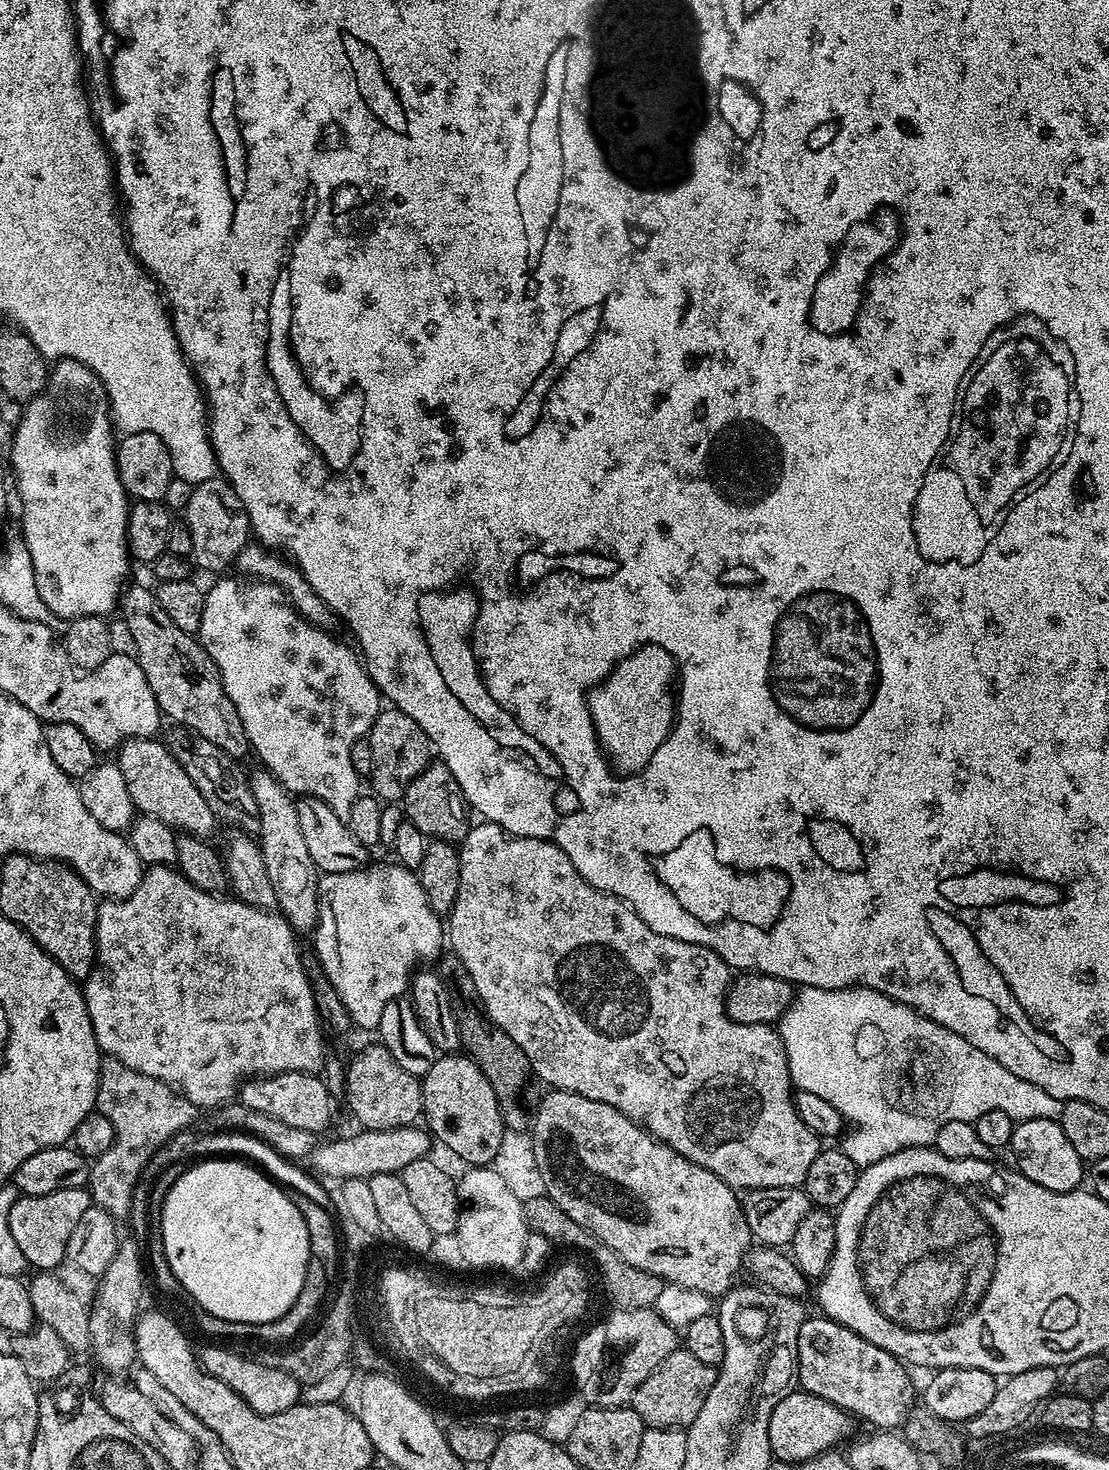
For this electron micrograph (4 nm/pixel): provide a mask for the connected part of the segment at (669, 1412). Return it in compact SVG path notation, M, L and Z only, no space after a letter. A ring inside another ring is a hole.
M677 1350L670 1354L651 1372L634 1390L631 1408L642 1418L649 1428L678 1428L686 1430L698 1418L698 1410L702 1410L702 1402L706 1402L706 1394L716 1381L717 1369L706 1362L698 1362L694 1354Z

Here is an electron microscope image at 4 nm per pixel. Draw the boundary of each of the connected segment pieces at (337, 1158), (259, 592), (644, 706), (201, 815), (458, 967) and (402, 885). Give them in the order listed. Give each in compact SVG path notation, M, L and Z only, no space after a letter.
M420 1126L373 1132L360 1130L357 1133L357 1136L352 1136L349 1140L332 1140L329 1144L317 1143L311 1154L310 1163L321 1172L319 1173L321 1177L329 1176L336 1182L343 1182L348 1179L367 1178L383 1172L399 1174L406 1166L410 1166L410 1162L425 1159L431 1153L428 1151L431 1150L432 1144L434 1145L433 1137Z
M259 578L240 579L244 580L220 580L204 592L200 644L218 666L222 686L230 702L234 702L238 718L242 718L251 751L254 756L256 752L260 764L293 797L318 798L347 822L362 783L350 764L350 748L367 737L376 715L382 711L380 692L368 677L361 657L335 640L331 631L304 619L286 599L283 589Z
M645 644L624 660L619 660L612 673L588 693L588 709L596 737L600 739L600 746L604 749L609 765L617 773L641 772L650 762L650 758L654 758L658 746L662 746L662 742L666 742L671 734L676 719L677 697L674 695L674 681L677 676L676 662L671 654L657 644Z
M156 738L125 740L118 749L118 763L122 778L126 778L126 790L130 790L132 805L137 813L158 818L180 834L208 838L218 827L216 815L206 806L202 790L190 782L190 774L174 758L171 747L159 744Z
M444 954L439 957L439 964L438 975L440 981L448 987L450 1006L458 1022L461 1049L478 1066L478 1070L486 1074L486 1082L494 1086L494 1098L498 1098L505 1129L509 1133L527 1133L536 1120L536 1111L542 1099L542 1092L536 1089L538 1081L526 1054L520 1049L518 1042L510 1038L510 1034L506 1034L494 1021L488 1019L484 1005L481 1004L480 997L474 990L474 978L470 978L460 959L454 954Z
M399 862L376 864L358 870L334 874L325 872L319 877L319 908L314 929L314 951L324 967L324 975L338 990L346 1014L358 1029L379 1029L386 1002L394 1002L409 991L419 960L435 961L446 944L446 928L441 917L430 906L420 885L419 875Z

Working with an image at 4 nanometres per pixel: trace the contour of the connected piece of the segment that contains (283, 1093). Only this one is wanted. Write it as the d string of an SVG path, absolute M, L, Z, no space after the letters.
M278 1072L275 1076L249 1079L239 1089L238 1100L250 1110L258 1110L270 1118L278 1118L278 1122L286 1122L286 1126L298 1126L298 1130L320 1134L332 1116L334 1096L319 1075L311 1072Z

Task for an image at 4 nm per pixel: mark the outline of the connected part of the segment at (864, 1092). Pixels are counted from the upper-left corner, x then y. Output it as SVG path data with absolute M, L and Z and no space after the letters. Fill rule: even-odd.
M859 986L854 988L801 987L784 1017L778 1021L778 1031L788 1055L793 1085L801 1092L818 1094L818 1098L826 1098L826 1102L830 1102L830 1106L834 1106L834 1110L838 1110L838 1114L842 1114L849 1125L856 1124L856 1129L852 1133L849 1131L843 1137L845 1140L842 1140L842 1147L844 1153L850 1158L850 1162L854 1162L857 1169L860 1170L869 1168L874 1162L882 1162L882 1158L895 1152L931 1145L936 1139L938 1130L942 1130L942 1126L946 1126L946 1122L958 1122L959 1120L974 1122L982 1114L986 1114L986 1110L1002 1110L1004 1113L1010 1114L1010 1118L1017 1122L1030 1118L1054 1120L1060 1114L1062 1101L1054 1098L1054 1094L1046 1094L1046 1090L1042 1090L1042 1086L1034 1086L1034 1082L1026 1082L1022 1078L1018 1078L1018 1074L1010 1074L1010 1070L1006 1070L1006 1066L1002 1066L1002 1062L994 1062L994 1058L990 1058L990 1054L982 1054L982 1050L978 1050L978 1046L970 1046L970 1042L966 1042L966 1038L954 1034L954 1030L926 1018L922 1013L914 1011L913 1008L902 1002L890 999L889 996L878 990Z

